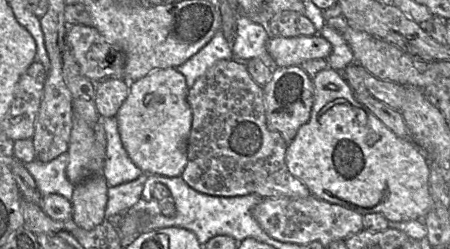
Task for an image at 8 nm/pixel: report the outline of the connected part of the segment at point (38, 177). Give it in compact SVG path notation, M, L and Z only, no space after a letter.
M65 152L48 163L35 159L25 164L25 168L33 177L36 186L43 196L58 194L72 202L75 186L66 176L68 158L68 153Z

